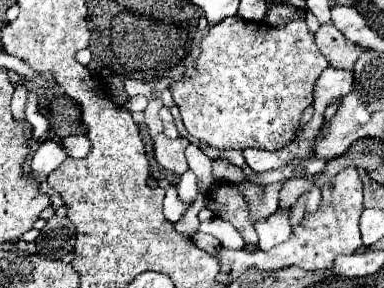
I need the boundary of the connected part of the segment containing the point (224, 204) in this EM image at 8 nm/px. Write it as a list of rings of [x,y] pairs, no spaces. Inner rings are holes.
[[[219,184],[219,188],[209,194],[209,210],[213,210],[215,216],[231,222],[243,236],[245,244],[257,244],[257,232],[249,220],[247,202],[239,196],[239,190],[229,188],[229,184]]]

